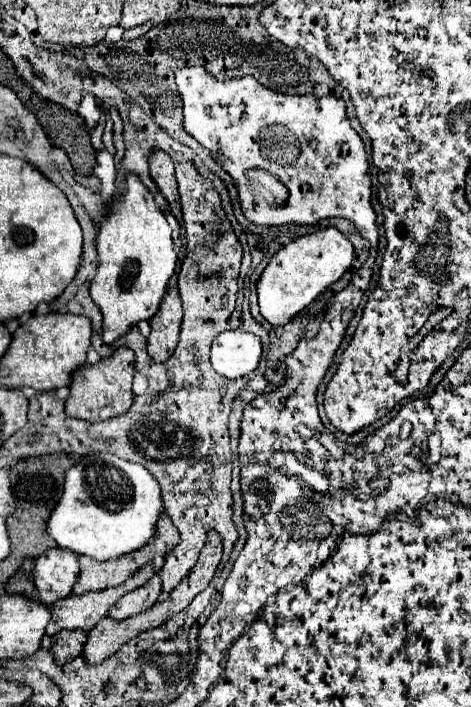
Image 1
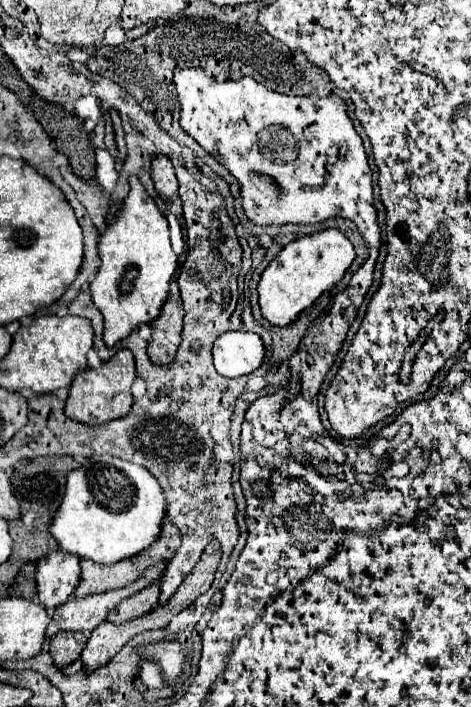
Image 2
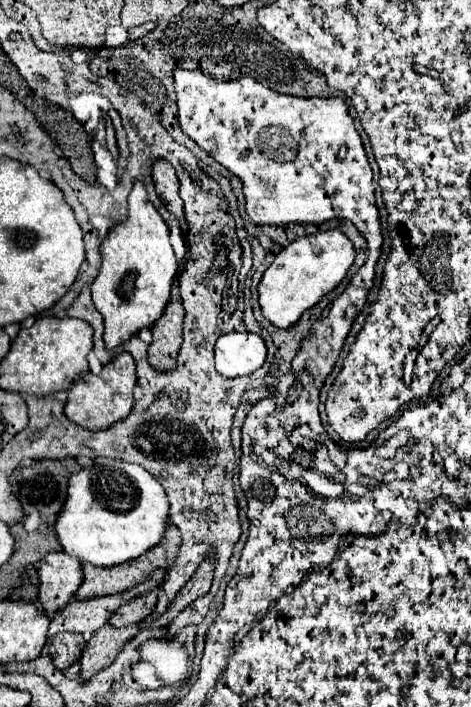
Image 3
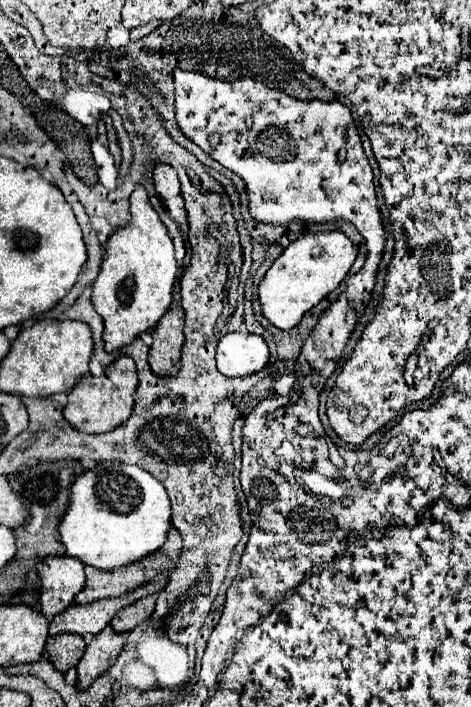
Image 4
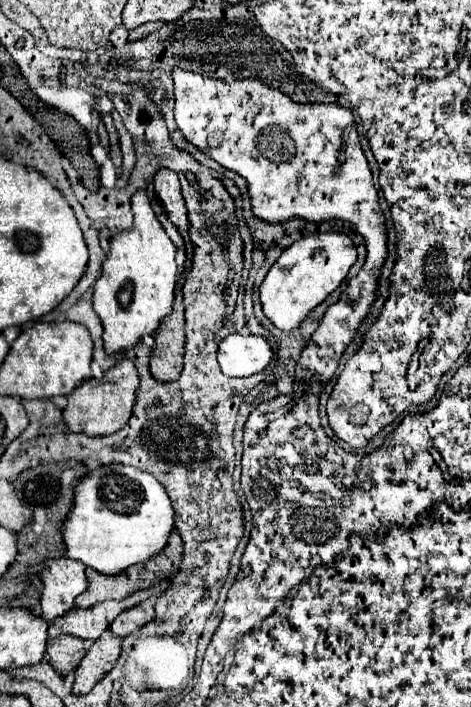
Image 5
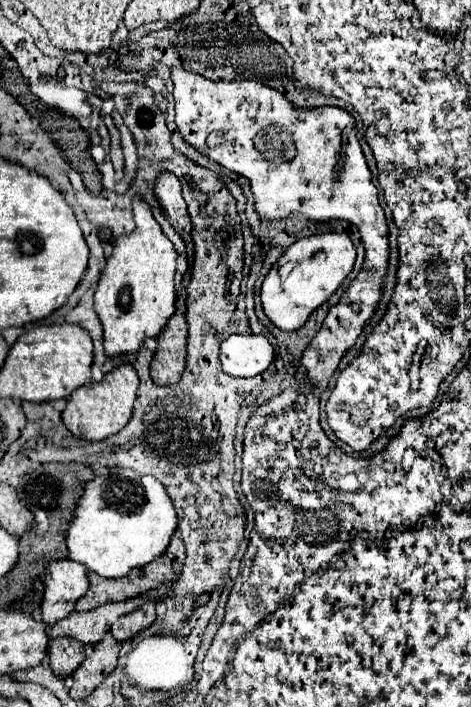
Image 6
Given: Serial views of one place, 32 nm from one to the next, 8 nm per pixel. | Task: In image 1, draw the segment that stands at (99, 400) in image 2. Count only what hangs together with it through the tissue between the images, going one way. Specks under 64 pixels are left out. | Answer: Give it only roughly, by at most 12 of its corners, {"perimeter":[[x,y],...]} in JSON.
{"perimeter":[[120,346],[72,374],[68,416],[100,422],[124,414],[134,352]]}

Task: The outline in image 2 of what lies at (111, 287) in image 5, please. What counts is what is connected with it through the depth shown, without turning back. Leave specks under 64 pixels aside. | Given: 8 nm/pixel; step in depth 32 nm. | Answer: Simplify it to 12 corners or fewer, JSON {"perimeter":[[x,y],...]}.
{"perimeter":[[136,176],[90,284],[112,348],[152,322],[178,268]]}

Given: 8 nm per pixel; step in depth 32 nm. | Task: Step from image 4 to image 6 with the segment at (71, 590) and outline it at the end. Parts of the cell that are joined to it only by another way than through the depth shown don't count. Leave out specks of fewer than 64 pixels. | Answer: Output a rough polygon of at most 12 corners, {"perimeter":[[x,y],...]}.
{"perimeter":[[54,560],[44,570],[42,620],[68,616],[88,590],[82,564]]}

